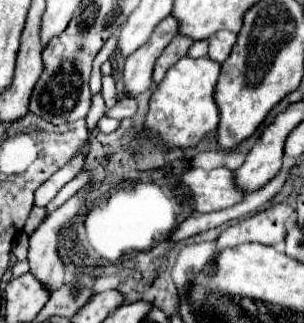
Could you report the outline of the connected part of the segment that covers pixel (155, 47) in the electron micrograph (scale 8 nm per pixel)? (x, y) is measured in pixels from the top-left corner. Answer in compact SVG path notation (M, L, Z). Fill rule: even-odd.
M167 16L153 30L151 38L125 60L123 82L127 94L145 92L153 84L153 66L159 54L165 50L167 42L171 42L177 36L177 30L179 30L179 20Z

